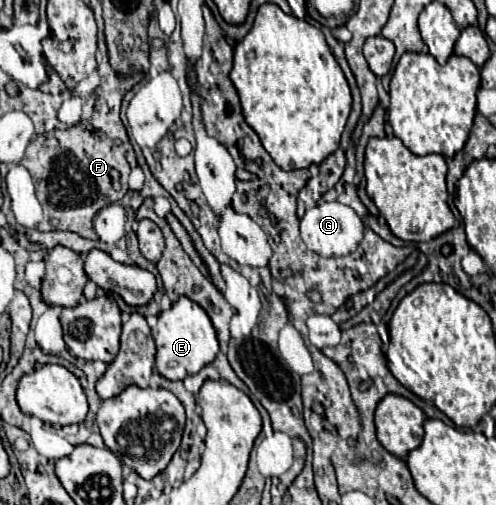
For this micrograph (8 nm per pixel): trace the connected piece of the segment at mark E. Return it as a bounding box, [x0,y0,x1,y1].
[152,296,218,380]

